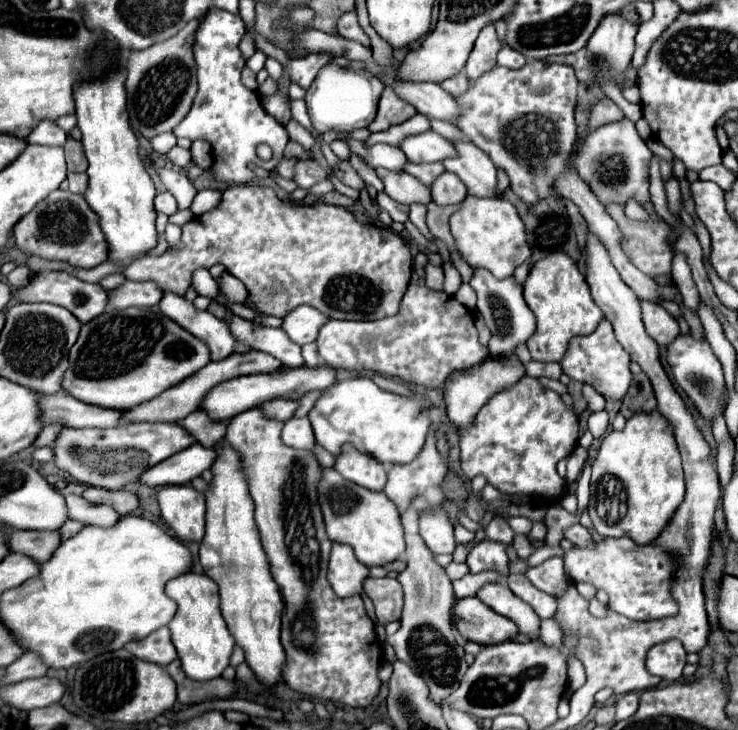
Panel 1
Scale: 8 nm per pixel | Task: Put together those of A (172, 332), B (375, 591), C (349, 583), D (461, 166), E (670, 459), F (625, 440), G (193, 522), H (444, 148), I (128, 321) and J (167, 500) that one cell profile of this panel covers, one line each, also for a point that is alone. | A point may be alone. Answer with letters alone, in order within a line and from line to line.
A I
B
C
D
E F
G J
H

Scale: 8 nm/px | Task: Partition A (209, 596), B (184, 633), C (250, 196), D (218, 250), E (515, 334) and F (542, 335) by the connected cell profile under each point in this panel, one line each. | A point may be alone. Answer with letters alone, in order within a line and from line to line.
A B
C D
E
F

